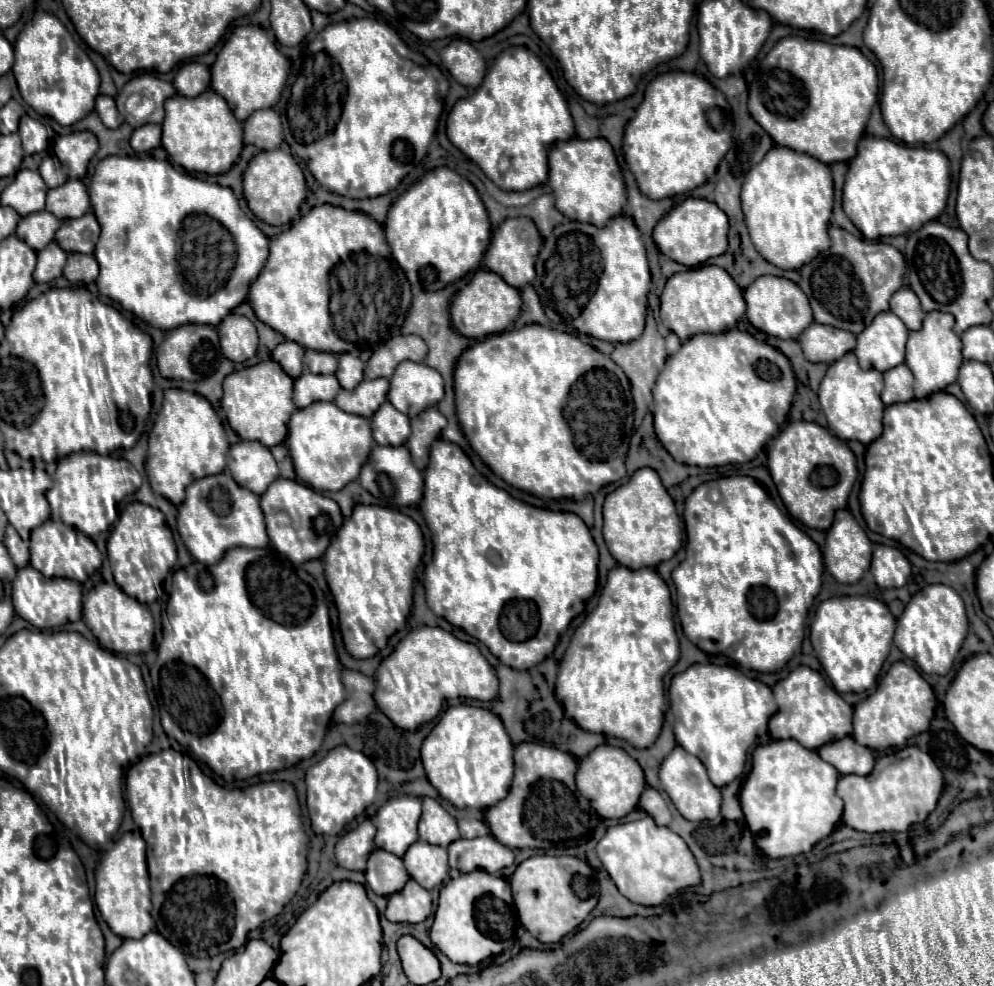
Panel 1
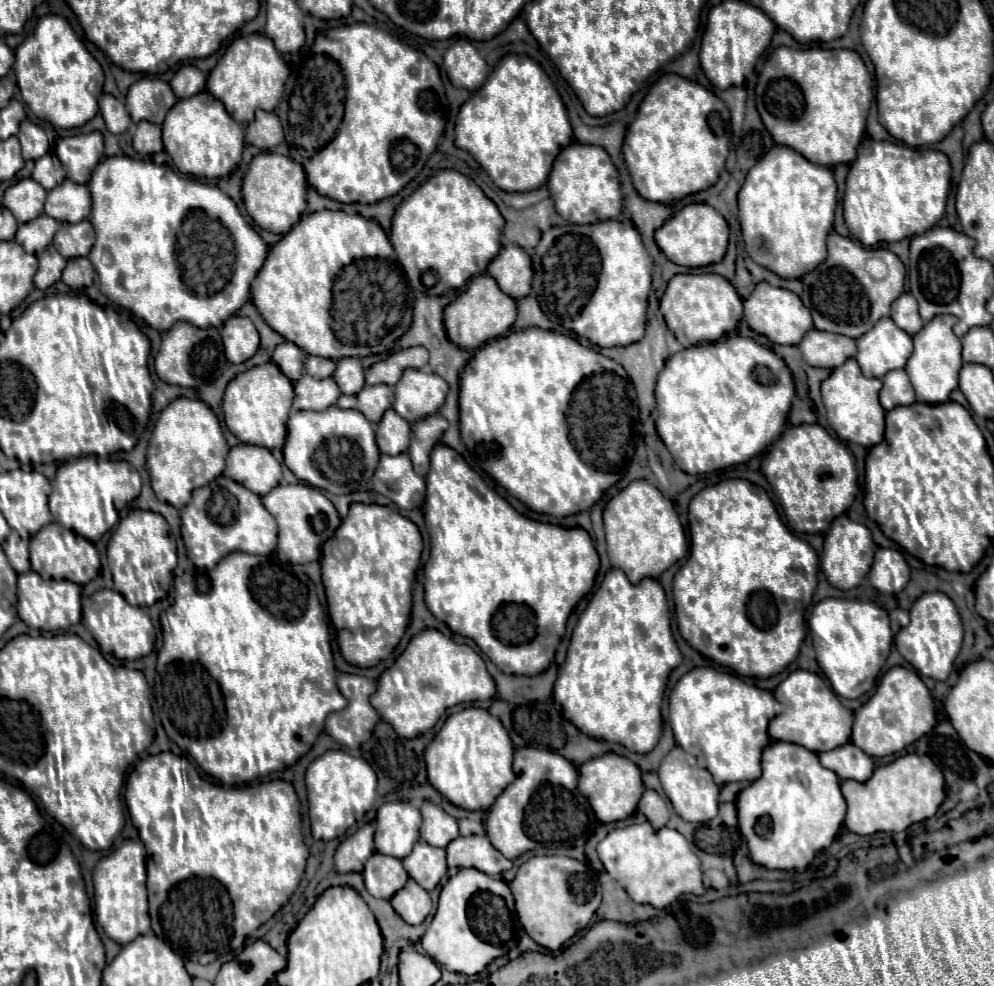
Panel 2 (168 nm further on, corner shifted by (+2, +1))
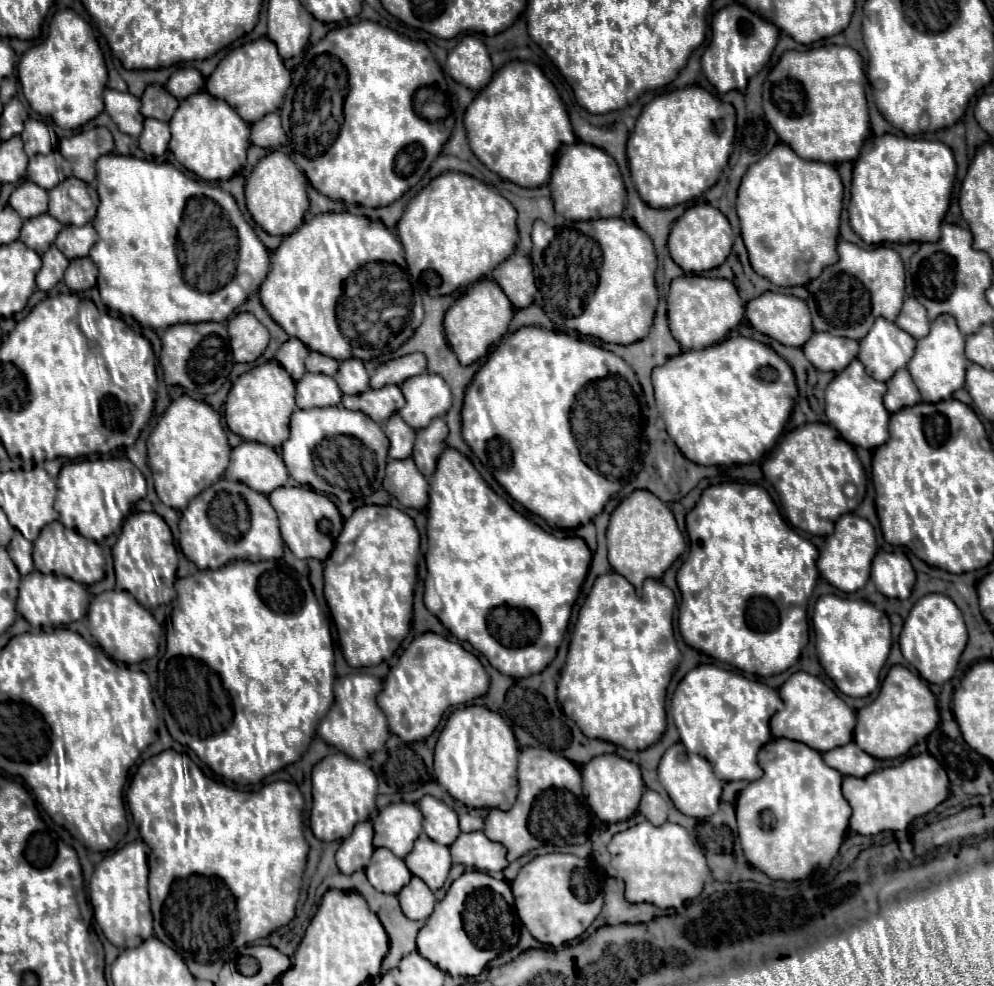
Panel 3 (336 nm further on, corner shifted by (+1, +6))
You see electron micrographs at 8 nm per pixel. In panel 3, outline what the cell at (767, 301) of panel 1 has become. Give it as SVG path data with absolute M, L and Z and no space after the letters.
M764 292L762 296L750 300L746 304L746 318L758 332L774 338L776 342L780 342L784 346L802 348L814 332L814 328L810 324L810 310L806 308L806 302L800 298L794 298L794 296L778 294L778 292Z

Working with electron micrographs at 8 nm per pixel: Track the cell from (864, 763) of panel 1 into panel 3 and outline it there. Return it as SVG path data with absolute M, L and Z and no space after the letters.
M854 742L822 754L824 762L844 776L868 776L876 768L876 758L862 752Z

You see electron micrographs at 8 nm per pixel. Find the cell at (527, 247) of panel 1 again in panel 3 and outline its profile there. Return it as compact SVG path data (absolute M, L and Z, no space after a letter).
M520 254L510 256L510 260L502 262L492 272L492 280L506 292L516 310L528 308L532 304L536 294L536 284L534 284L532 264L528 258Z

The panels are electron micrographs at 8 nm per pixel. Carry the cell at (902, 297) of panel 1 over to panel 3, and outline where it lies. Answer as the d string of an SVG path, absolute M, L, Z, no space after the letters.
M912 296L904 300L904 306L902 306L902 312L898 314L898 320L896 324L904 330L904 332L910 332L910 336L914 336L916 340L926 336L928 332L928 316L926 316L926 308L922 308L922 304L918 304L918 300L914 300Z

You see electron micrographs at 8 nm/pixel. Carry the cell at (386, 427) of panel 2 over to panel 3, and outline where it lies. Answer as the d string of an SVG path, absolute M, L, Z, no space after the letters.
M398 414L390 416L390 420L384 424L384 432L390 440L390 452L388 452L390 458L404 460L412 456L416 432Z

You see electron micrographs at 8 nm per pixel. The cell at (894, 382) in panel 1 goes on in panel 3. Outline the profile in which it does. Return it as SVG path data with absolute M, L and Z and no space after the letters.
M902 368L902 372L896 372L888 382L888 392L884 396L884 406L888 408L888 412L896 412L900 408L908 408L920 402L918 396L918 388L910 376L910 372L906 372L906 368Z

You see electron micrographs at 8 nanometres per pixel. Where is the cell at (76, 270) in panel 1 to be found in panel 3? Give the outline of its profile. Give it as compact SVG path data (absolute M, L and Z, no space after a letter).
M90 258L82 260L70 260L70 268L64 272L64 282L70 290L90 290L96 286L98 268Z

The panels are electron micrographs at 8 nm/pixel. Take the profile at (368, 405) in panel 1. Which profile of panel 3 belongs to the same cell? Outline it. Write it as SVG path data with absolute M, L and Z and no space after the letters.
M386 386L380 390L366 390L358 396L342 396L342 406L348 410L366 412L374 422L386 422L404 404L404 396L398 386Z

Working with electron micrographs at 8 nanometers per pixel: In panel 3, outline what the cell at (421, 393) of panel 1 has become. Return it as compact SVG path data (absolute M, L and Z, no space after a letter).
M418 374L406 380L400 388L406 398L406 406L398 414L414 430L426 428L432 418L444 416L452 406L452 394L442 376Z

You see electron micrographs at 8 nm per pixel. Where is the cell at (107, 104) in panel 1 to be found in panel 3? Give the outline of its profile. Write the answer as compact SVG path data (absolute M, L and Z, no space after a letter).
M108 88L104 92L104 104L106 112L124 134L140 136L144 128L144 116L140 114L140 98L132 96L130 92L118 92Z

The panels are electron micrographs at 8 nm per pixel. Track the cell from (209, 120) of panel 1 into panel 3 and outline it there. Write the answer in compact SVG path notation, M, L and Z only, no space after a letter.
M196 92L180 102L174 120L170 120L172 140L170 150L176 160L202 180L230 180L246 164L246 150L250 146L250 124L246 124L230 104L210 96L208 92Z

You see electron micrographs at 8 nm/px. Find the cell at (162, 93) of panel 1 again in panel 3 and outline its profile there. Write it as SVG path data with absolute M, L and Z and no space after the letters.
M148 86L144 96L142 96L142 114L146 118L156 118L162 122L168 122L172 114L178 108L178 100L166 92L164 86Z

